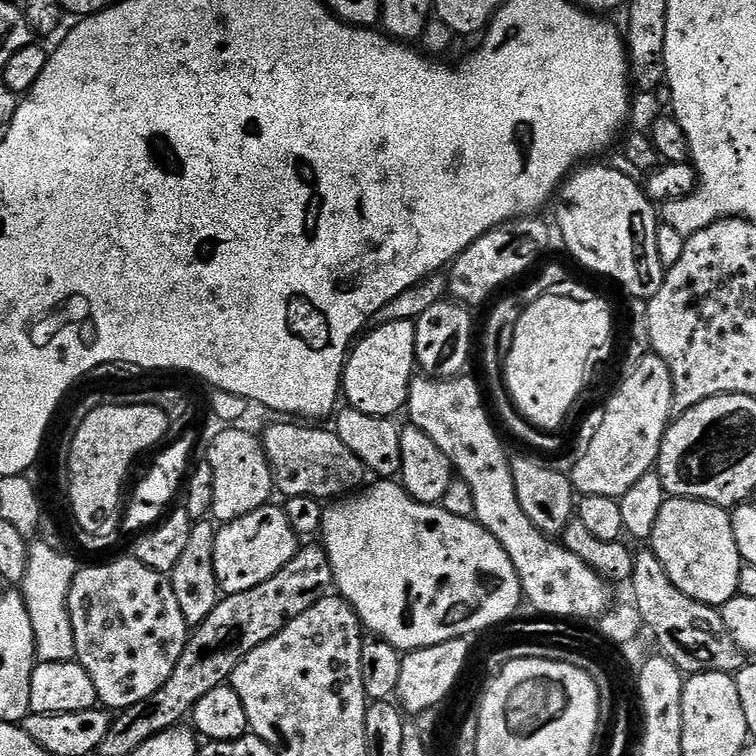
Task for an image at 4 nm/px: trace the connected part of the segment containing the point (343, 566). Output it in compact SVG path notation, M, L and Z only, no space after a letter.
M380 478L375 482L377 484L370 485L371 483L369 483L363 490L329 503L324 510L324 527L322 529L322 537L324 536L322 547L330 558L335 591L356 611L361 625L367 631L369 628L372 631L369 633L373 637L385 640L390 646L407 654L416 652L420 648L438 646L442 642L472 638L475 632L484 632L487 628L492 628L495 624L510 619L519 610L524 591L520 585L518 574L514 570L514 562L510 562L506 550L502 550L502 546L483 526L477 524L475 519L458 518L454 514L450 514L439 503L423 504L418 502L406 491L403 484L395 479Z

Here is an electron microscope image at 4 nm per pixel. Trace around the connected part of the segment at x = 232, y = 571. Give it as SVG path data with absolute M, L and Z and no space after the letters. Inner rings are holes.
M269 502L263 504L258 510L246 514L237 520L229 520L217 531L214 542L214 574L216 581L220 583L221 593L229 596L237 596L240 592L248 592L254 586L266 582L266 578L274 578L290 558L298 551L298 538L290 526L283 507Z

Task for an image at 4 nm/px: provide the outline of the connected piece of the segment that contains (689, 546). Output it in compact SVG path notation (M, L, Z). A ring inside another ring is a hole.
M665 499L662 510L658 510L658 522L654 522L650 550L682 594L713 606L722 606L737 595L742 561L738 546L734 546L730 515L716 504L707 504L704 500Z

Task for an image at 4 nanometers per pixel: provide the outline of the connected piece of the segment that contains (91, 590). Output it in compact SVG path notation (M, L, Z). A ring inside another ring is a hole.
M131 558L96 564L93 568L81 567L70 586L68 613L74 626L76 660L90 674L97 701L108 710L123 710L150 698L174 674L174 666L188 645L190 626L182 618L171 579Z

